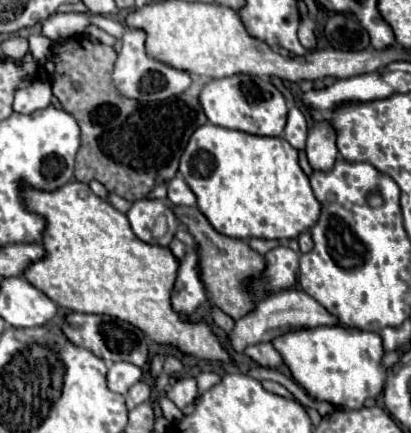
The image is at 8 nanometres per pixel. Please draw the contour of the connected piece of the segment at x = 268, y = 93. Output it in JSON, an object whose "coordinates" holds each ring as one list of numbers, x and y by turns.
{"coordinates":[[237,73,223,79,213,79,203,85,199,93,199,105,213,125,239,129,251,135,279,137,287,121,287,105,281,91,267,81,267,77]]}

